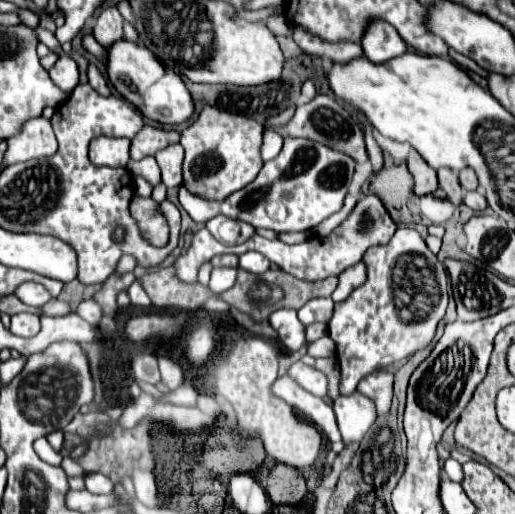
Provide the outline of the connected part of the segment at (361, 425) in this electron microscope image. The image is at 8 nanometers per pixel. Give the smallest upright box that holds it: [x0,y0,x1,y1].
[332,391,376,443]

